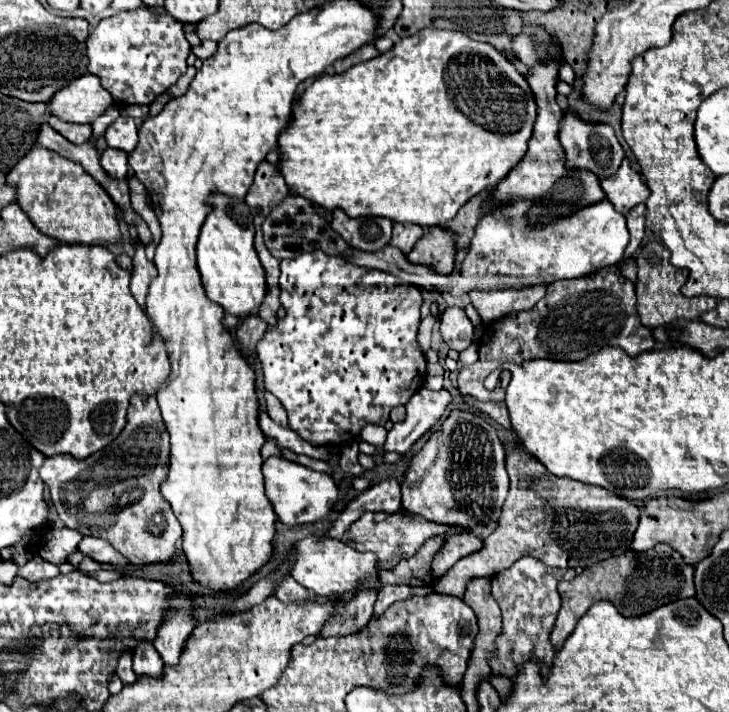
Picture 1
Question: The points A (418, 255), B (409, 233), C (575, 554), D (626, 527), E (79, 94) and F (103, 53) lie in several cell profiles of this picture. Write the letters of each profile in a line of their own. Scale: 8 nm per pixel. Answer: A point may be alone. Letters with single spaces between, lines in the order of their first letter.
A
B
C D
E
F

